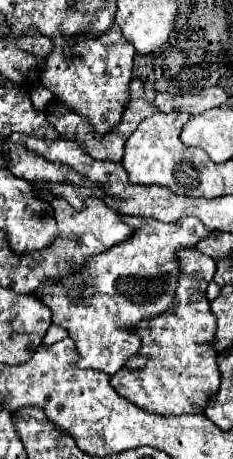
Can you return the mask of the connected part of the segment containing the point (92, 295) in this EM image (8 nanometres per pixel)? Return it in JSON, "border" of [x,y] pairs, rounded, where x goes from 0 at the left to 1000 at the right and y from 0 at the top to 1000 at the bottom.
{"border":[[[644,473],[524,477],[584,499],[575,516],[421,560],[386,560],[335,603],[300,603],[283,621],[215,630],[215,647],[180,647],[189,664],[223,678],[223,699],[275,712],[318,739],[343,769],[335,800],[421,804],[464,817],[489,817],[524,800],[541,769],[601,760],[584,708],[738,673],[773,603],[764,547],[841,538],[858,521],[927,508],[884,499],[841,473],[790,473],[755,486],[695,486]]]}

